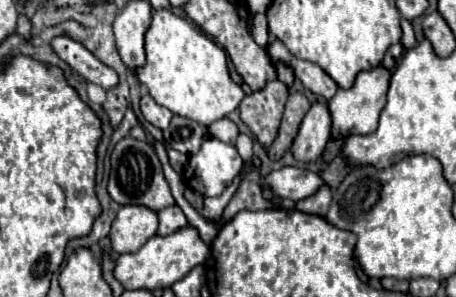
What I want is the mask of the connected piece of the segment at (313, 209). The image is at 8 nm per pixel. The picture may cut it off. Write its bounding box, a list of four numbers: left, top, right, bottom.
[296,190,330,216]

